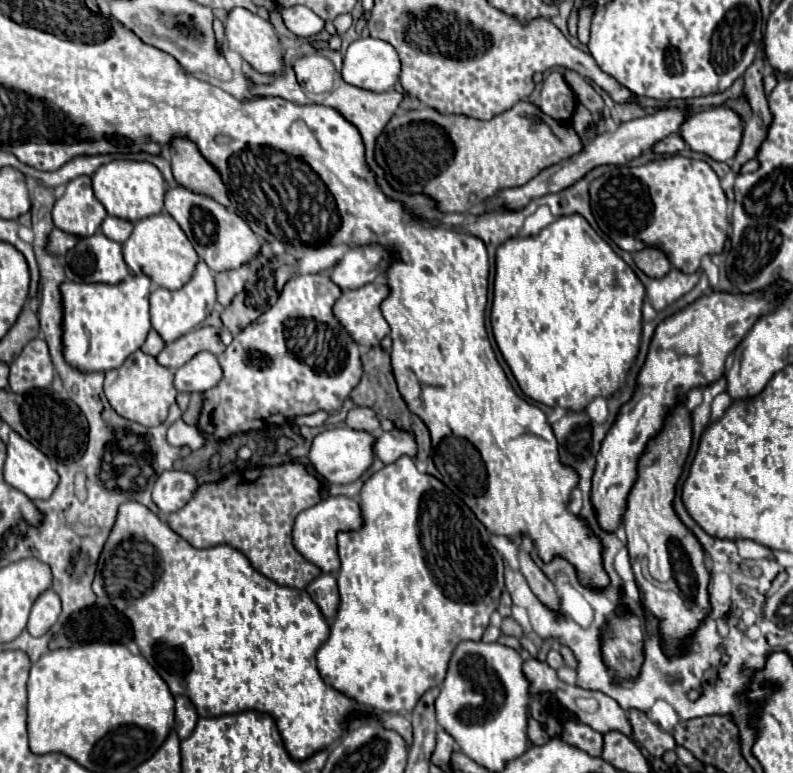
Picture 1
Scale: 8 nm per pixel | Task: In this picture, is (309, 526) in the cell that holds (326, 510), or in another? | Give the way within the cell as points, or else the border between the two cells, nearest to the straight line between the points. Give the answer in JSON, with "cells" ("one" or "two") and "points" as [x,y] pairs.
{"cells":"one","points":[[315,516]]}

